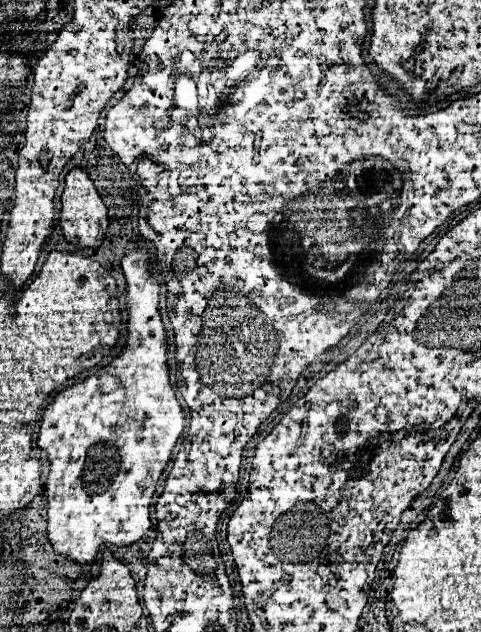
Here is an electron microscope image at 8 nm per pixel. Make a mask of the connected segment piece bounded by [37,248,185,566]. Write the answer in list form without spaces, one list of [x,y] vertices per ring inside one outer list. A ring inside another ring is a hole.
[[[147,250],[127,252],[121,268],[127,280],[129,336],[121,356],[111,362],[115,376],[109,378],[107,370],[101,370],[101,374],[59,392],[43,412],[37,440],[51,462],[47,476],[47,538],[57,554],[83,566],[93,564],[103,546],[135,544],[151,528],[151,496],[185,428],[185,414],[169,384],[167,336],[159,316],[159,284],[149,274]]]

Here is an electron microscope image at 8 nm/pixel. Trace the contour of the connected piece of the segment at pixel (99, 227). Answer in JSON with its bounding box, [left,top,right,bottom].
[61,168,109,248]

